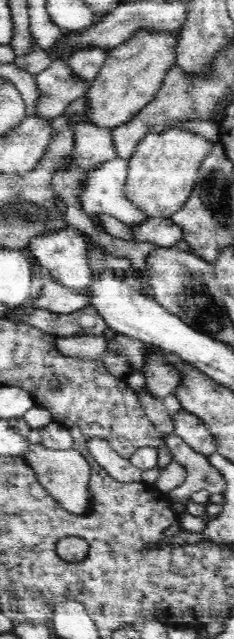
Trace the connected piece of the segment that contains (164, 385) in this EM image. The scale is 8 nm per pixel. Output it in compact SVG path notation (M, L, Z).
M153 352L146 356L146 364L142 368L145 376L145 390L154 398L164 398L172 394L181 381L180 370L157 358Z

